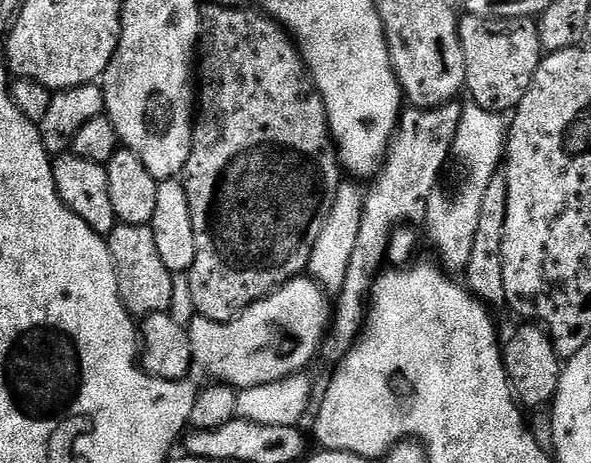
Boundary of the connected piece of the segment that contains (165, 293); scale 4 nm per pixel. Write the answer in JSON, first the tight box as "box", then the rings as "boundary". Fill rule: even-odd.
{"box":[106,223,173,315],"boundary":[[[117,223],[107,234],[106,240],[118,279],[120,298],[126,308],[136,315],[167,310],[171,303],[173,273],[166,263],[162,263],[162,255],[158,255],[158,243],[154,243],[152,226]]]}

